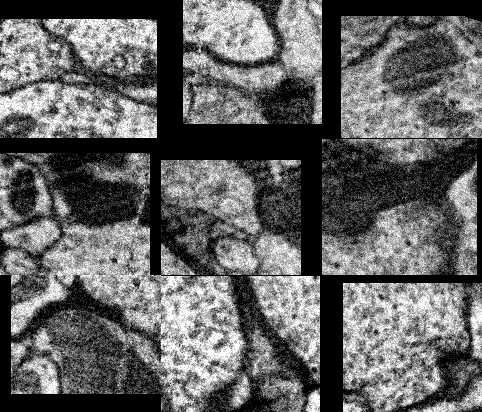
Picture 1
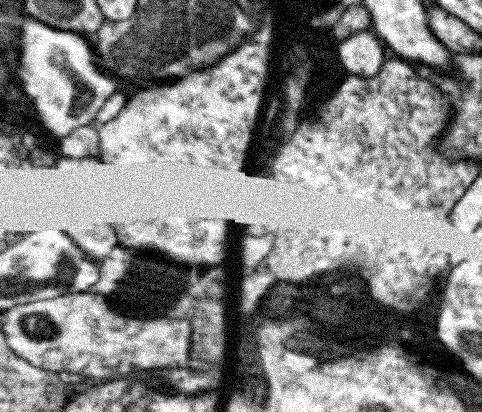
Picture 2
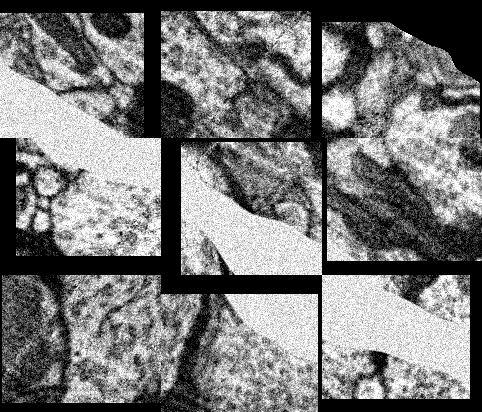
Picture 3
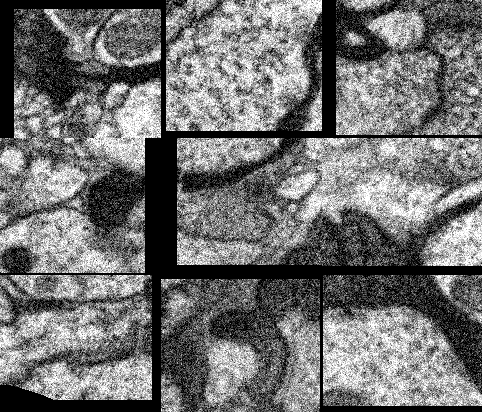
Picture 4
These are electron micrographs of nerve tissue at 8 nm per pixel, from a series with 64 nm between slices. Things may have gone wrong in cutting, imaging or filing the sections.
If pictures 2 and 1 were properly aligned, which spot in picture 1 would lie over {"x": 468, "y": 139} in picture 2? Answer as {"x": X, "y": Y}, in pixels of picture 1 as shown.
{"x": 455, "y": 362}

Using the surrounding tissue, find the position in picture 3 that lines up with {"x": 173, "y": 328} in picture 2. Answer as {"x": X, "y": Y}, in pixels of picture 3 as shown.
{"x": 211, "y": 97}

